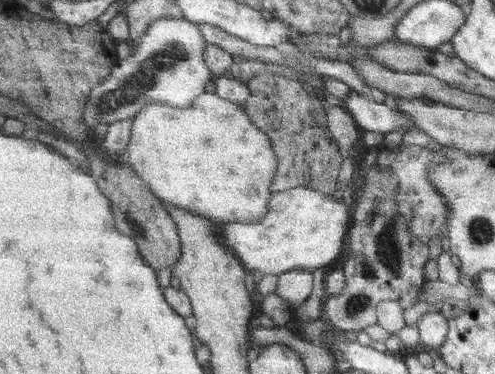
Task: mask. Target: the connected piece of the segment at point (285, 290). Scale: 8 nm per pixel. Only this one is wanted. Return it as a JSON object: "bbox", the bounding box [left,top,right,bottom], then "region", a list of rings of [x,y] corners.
{"bbox":[276,269,315,317],"region":[[[295,269],[278,276],[276,294],[290,303],[293,317],[299,306],[311,296],[311,292],[315,289],[311,273],[311,270]]]}

